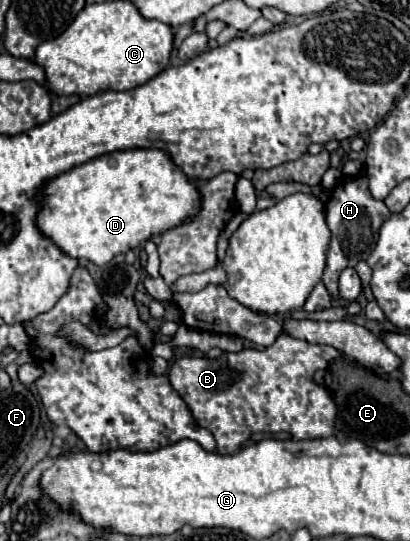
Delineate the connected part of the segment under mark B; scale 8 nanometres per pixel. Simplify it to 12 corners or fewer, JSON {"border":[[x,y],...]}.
{"border":[[279,335],[181,357],[169,381],[231,455],[257,431],[333,435],[315,373],[339,351]]}

